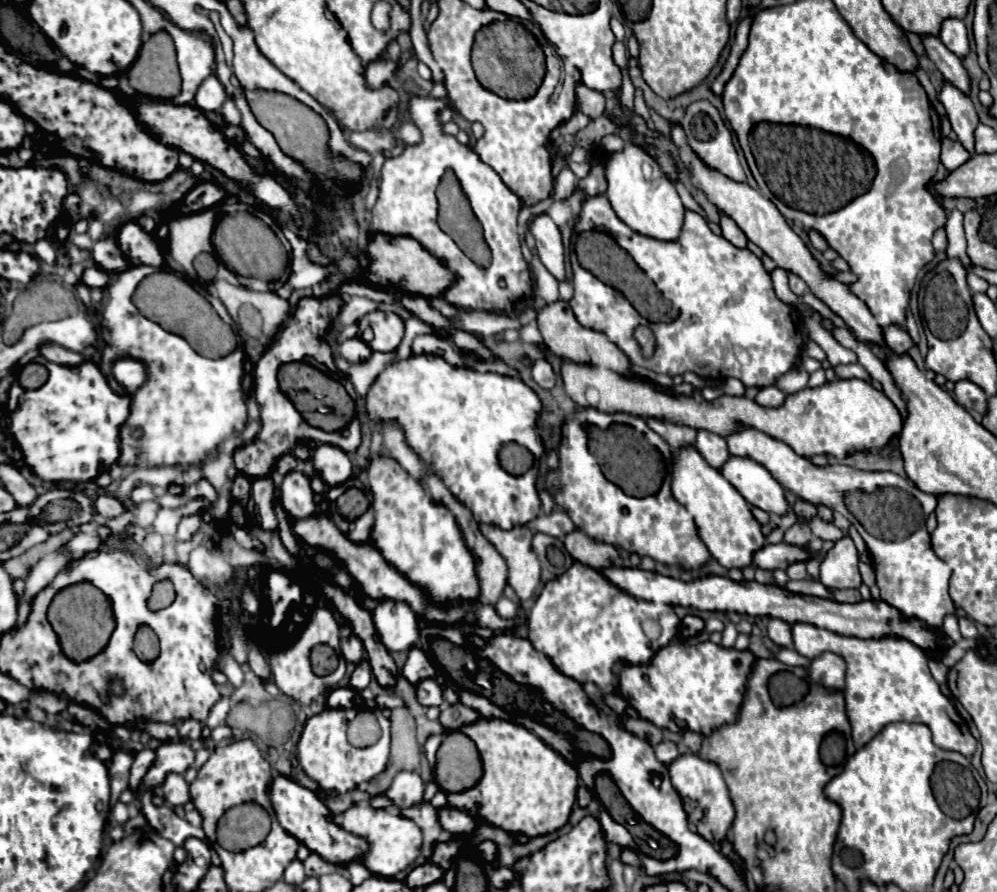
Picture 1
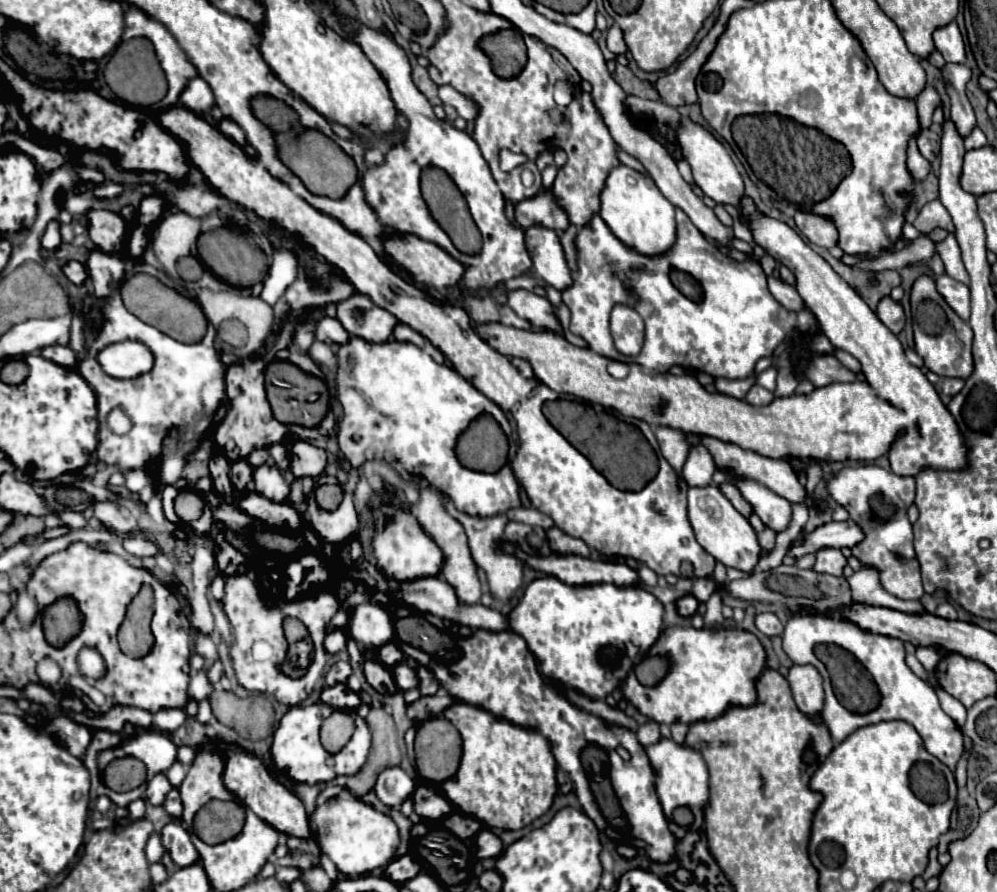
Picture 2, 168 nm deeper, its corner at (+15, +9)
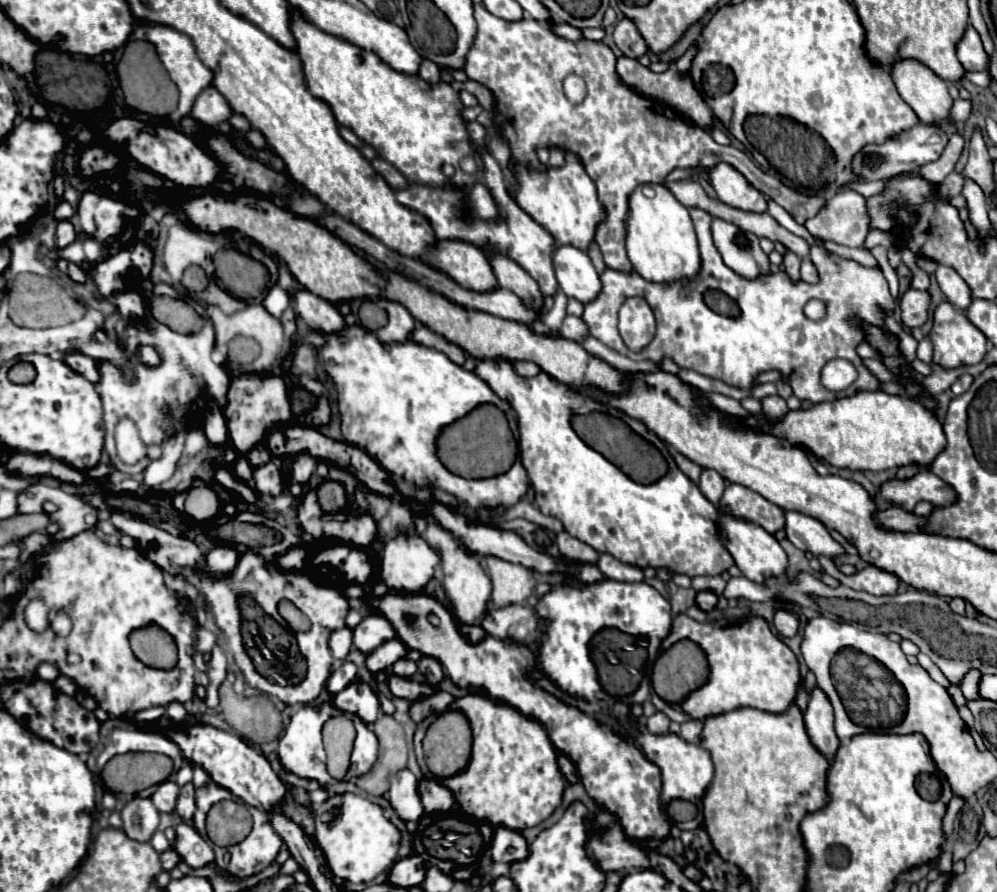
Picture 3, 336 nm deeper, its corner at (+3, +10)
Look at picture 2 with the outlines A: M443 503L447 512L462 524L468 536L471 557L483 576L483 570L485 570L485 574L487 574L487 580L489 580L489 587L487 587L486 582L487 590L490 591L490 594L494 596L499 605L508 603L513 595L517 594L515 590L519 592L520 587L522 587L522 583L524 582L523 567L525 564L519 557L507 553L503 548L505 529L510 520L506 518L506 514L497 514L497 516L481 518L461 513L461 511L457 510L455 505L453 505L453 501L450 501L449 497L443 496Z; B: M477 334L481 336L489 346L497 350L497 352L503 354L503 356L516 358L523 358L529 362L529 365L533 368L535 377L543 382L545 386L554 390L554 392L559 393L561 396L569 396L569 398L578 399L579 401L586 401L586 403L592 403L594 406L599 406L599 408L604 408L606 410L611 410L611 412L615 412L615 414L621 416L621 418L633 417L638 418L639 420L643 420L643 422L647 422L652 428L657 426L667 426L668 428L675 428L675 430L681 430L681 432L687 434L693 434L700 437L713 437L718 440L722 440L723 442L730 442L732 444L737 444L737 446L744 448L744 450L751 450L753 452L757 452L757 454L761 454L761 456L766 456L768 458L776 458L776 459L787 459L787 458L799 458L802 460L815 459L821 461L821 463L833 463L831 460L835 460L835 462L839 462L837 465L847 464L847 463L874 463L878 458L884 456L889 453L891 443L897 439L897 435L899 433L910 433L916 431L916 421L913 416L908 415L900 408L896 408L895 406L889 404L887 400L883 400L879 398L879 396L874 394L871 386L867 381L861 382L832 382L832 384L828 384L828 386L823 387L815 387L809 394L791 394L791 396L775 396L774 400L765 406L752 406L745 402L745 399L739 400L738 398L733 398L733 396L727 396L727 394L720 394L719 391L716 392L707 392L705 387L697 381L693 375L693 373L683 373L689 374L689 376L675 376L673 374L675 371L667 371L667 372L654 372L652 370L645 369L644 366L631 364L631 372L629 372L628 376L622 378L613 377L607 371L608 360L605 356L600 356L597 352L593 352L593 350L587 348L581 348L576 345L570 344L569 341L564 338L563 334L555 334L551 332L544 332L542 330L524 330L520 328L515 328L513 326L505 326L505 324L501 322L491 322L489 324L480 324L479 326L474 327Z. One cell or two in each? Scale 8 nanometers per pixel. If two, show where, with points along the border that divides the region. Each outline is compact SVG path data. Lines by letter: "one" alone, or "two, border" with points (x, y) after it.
A: one
B: one

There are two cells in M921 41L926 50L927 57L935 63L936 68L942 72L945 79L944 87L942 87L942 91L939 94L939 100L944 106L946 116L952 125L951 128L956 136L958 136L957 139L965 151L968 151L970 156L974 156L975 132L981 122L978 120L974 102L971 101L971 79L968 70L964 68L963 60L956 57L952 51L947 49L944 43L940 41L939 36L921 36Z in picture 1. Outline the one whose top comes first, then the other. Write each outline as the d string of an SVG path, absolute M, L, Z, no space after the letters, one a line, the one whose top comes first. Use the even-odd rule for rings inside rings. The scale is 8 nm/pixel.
M921 36L921 41L927 57L942 72L945 82L962 91L964 95L971 96L971 79L968 70L964 68L963 60L947 49L944 43L940 41L939 36Z
M945 82L939 94L940 103L944 106L952 130L958 136L958 141L970 156L975 154L975 132L979 123L974 102L971 96L964 95L950 83Z

